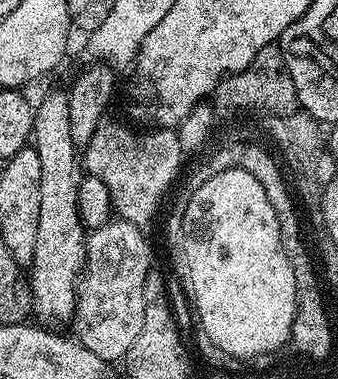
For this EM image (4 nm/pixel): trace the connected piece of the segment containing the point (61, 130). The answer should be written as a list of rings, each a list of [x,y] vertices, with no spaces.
[[[66,93],[47,94],[37,102],[33,145],[41,159],[41,217],[37,223],[37,248],[33,248],[33,260],[29,267],[29,298],[33,303],[34,317],[44,327],[63,328],[59,326],[66,322],[68,325],[75,317],[75,292],[79,289],[79,276],[83,273],[88,236],[83,221],[79,219],[79,183],[83,181],[85,174],[81,169],[80,151],[73,144],[73,135],[69,129],[69,100]]]

